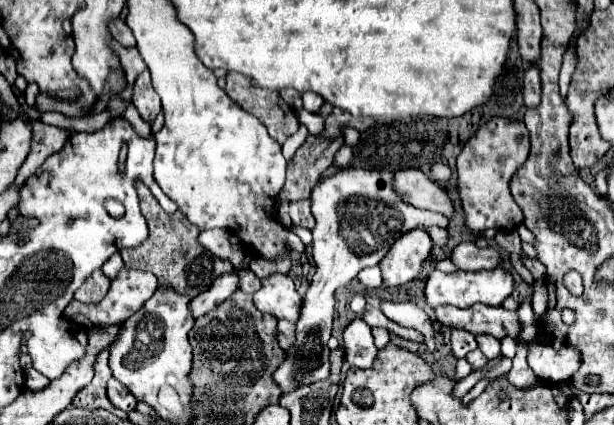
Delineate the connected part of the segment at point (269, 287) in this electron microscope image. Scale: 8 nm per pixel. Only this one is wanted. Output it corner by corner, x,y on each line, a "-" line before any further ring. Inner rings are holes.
271,275
263,279
261,289
255,293
257,309
277,319
297,323
301,315
303,297
297,293
289,275

